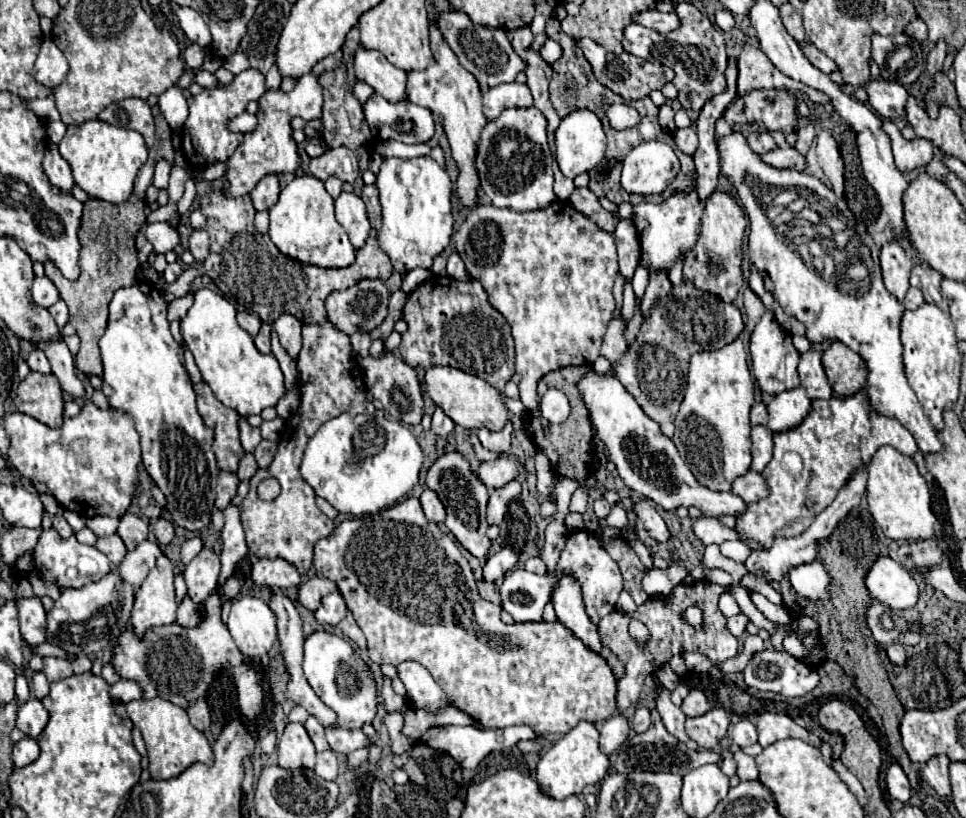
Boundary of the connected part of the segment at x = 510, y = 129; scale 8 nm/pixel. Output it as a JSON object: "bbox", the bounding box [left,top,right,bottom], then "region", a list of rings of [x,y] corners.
{"bbox":[475,106,557,212],"region":[[[535,106],[507,108],[481,130],[475,154],[479,190],[489,196],[491,204],[497,208],[513,208],[517,212],[547,208],[557,200],[553,192],[551,162],[553,156],[547,144],[547,120],[541,110]]]}

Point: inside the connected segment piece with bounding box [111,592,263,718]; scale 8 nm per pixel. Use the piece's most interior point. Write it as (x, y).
(178, 664)

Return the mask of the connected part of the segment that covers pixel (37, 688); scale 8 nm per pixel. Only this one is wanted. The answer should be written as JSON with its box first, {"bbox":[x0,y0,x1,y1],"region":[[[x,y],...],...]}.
{"bbox":[33,672,49,700],"region":[[[35,672],[33,674],[33,694],[39,700],[43,700],[49,694],[49,682],[47,682],[47,678],[45,678],[43,672]]]}

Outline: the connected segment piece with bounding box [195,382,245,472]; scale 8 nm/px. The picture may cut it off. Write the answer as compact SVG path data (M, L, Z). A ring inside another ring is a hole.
M205 382L195 384L197 394L197 408L207 426L215 430L213 452L217 454L217 464L221 470L237 472L237 462L245 454L239 444L239 428L237 420L239 414L227 406L223 406L211 392Z

